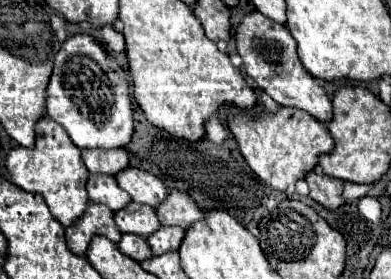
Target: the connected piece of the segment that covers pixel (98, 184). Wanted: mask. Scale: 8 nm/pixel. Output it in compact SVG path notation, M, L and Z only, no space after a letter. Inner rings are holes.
M90 173L86 181L86 191L88 191L90 201L106 203L112 211L122 209L126 201L130 201L130 195L118 187L114 177L106 177L106 175Z

